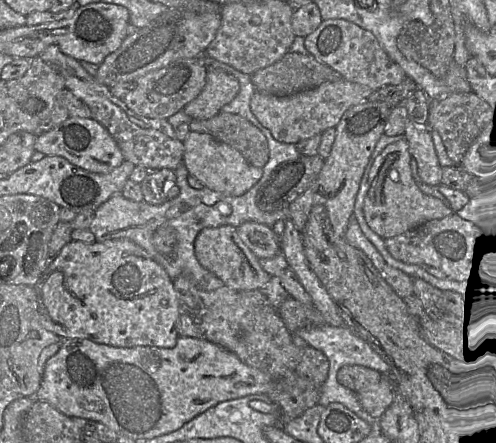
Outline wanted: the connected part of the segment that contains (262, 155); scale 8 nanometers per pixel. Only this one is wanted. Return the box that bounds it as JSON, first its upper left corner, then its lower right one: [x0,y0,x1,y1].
[190,112,269,168]

